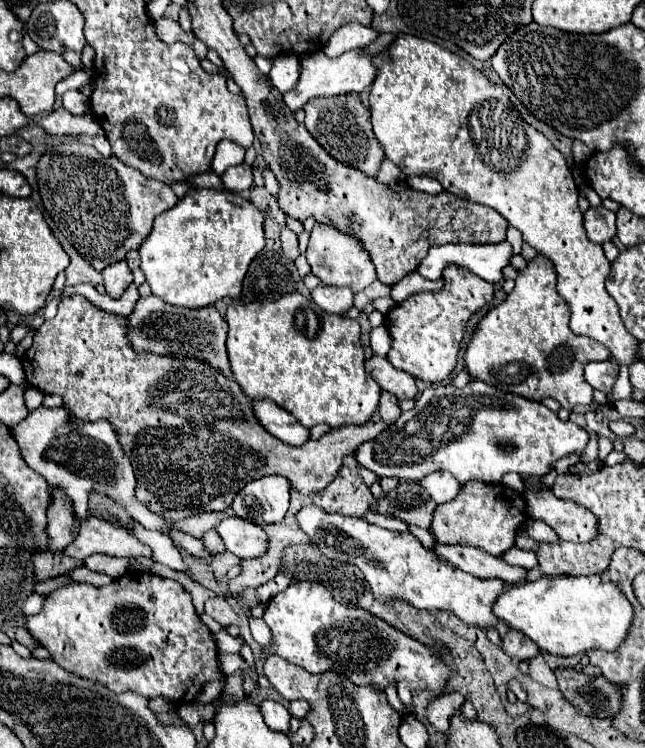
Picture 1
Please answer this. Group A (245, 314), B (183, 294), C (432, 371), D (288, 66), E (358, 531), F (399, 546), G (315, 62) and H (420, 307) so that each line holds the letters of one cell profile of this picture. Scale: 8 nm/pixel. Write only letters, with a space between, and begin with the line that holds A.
A
B
C H
D
E F
G

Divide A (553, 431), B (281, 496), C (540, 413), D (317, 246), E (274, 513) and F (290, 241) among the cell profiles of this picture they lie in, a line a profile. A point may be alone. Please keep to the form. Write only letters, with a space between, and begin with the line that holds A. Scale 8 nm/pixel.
A C
B E
D
F

